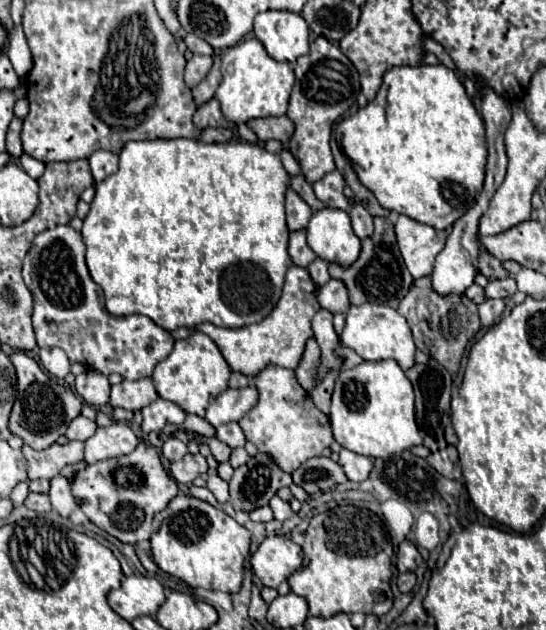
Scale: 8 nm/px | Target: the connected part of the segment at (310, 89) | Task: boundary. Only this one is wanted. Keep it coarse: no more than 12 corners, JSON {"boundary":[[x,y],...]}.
{"boundary":[[317,37],[297,59],[289,149],[309,183],[335,169],[331,127],[359,73]]}

